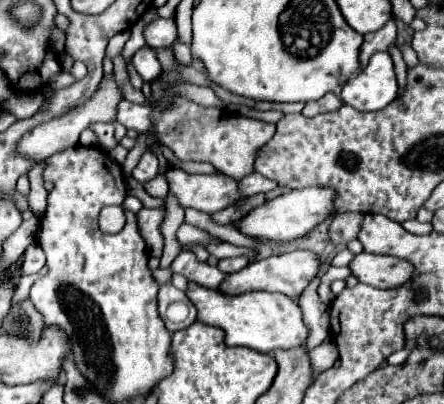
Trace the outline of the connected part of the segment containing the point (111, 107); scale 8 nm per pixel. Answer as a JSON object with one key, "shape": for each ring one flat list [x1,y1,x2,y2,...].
{"shape":[[103,76,95,96,91,96,89,100,85,100,83,104,75,106,73,110,57,116,57,118,51,118,35,128,31,128,19,142,17,142,17,154,27,158,27,160,33,160,33,162,43,162,47,160,51,154,55,152,61,152,69,146,75,146,79,142,79,134,89,128,91,124,95,122,115,122,115,106,123,100,123,92,121,88,117,86,115,82,115,76]]}

